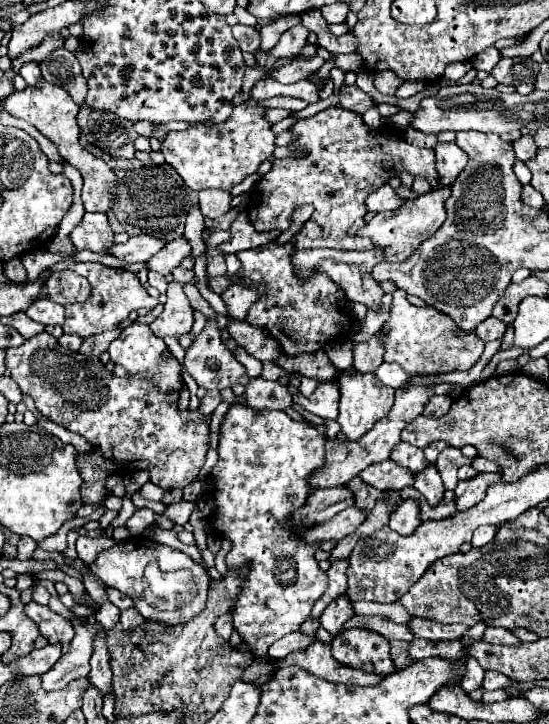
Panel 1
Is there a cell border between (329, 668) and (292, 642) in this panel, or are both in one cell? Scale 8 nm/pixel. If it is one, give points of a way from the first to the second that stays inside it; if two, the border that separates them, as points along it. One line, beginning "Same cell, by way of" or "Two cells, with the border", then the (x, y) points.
Two cells, with the border (277, 661), (285, 659), (285, 657), (288, 657), (295, 651), (308, 650), (308, 648), (312, 646), (312, 644), (315, 644), (318, 641)

